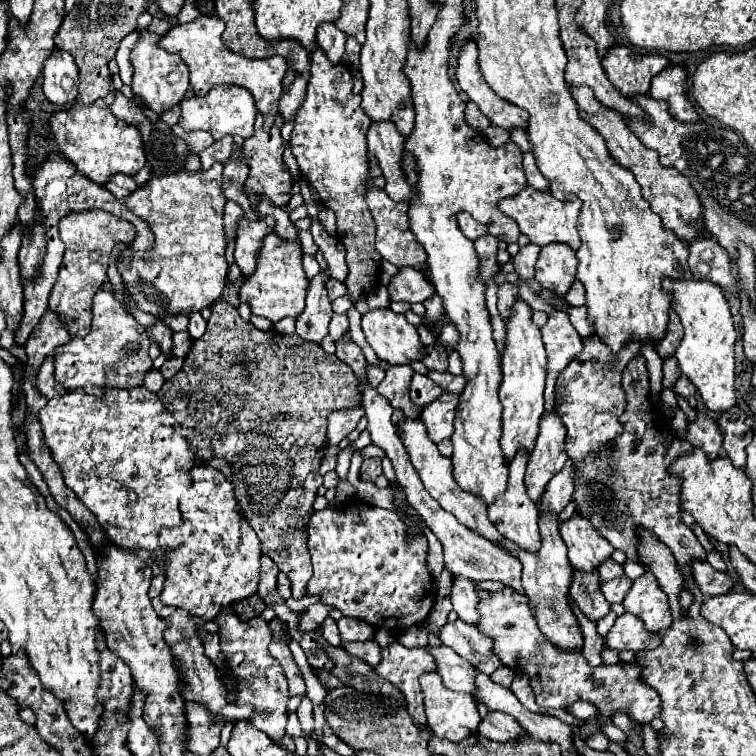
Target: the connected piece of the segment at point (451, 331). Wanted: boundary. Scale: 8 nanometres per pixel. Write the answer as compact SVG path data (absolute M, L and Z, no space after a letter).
M450 323L449 325L443 326L439 339L445 347L449 346L449 348L454 349L457 346L459 337L460 334L458 330L452 323Z

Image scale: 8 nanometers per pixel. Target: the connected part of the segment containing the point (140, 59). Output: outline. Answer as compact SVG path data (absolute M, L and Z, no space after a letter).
M145 30L141 34L141 40L139 44L135 46L133 54L131 54L131 62L135 66L135 72L133 72L133 80L131 80L131 90L137 98L141 98L153 112L161 114L169 108L173 108L175 104L179 104L189 88L189 70L187 66L183 64L181 56L177 54L171 54L163 48L157 46L157 40L159 36Z

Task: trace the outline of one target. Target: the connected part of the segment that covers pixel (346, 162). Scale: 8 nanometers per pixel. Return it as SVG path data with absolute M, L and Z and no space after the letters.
M317 46L317 52L311 54L311 78L309 78L309 86L307 86L307 98L297 112L289 146L297 158L297 164L303 172L303 176L317 190L319 204L323 208L331 208L337 216L337 240L347 250L347 266L349 266L349 276L345 280L345 286L351 292L351 300L355 302L363 290L369 292L375 286L379 264L381 264L381 254L375 248L375 222L373 222L371 212L363 200L365 178L369 176L365 134L367 134L367 128L371 126L371 120L365 114L365 110L361 108L361 96L353 94L351 88L353 88L353 78L351 78L351 72L347 70L347 66L343 62L333 64L325 56L325 52Z

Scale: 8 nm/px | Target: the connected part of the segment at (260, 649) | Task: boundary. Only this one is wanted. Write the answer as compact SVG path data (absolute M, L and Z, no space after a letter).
M225 606L217 614L215 622L219 624L221 652L225 656L227 672L237 684L237 688L233 690L235 704L237 706L253 706L249 724L263 730L273 742L279 742L285 736L289 690L287 690L287 678L285 678L279 662L267 650L267 646L273 638L269 624L261 616L257 616L255 620L243 622L237 616L233 616L233 610L229 606Z

